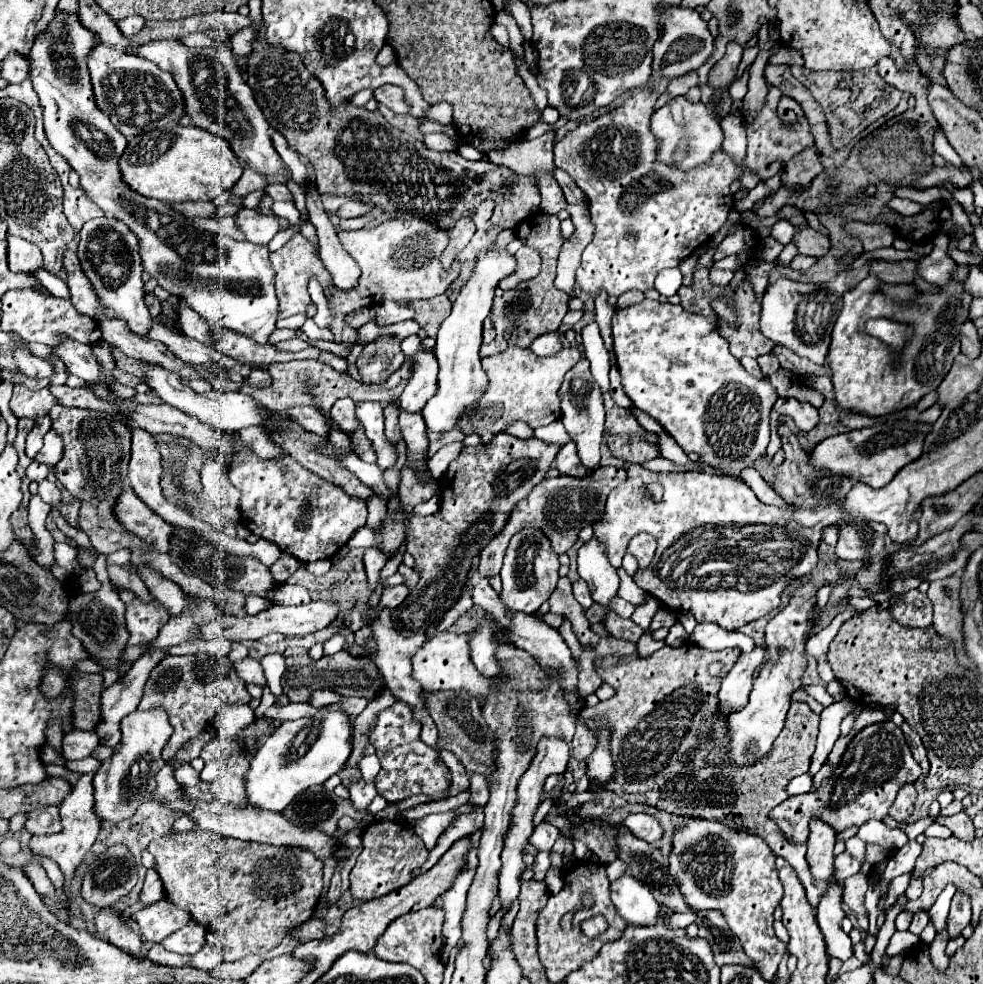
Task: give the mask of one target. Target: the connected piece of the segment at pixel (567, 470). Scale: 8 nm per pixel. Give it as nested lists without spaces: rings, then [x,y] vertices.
[[[570,441],[566,443],[558,455],[556,455],[556,467],[562,475],[572,475],[572,477],[586,477],[590,471],[582,465],[578,451],[576,451],[576,443]]]

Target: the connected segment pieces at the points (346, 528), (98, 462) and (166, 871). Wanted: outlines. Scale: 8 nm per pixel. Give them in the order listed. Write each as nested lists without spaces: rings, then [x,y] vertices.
[[[244,449],[242,463],[228,467],[230,483],[242,493],[242,525],[254,535],[276,543],[284,553],[310,563],[330,559],[344,547],[350,535],[366,523],[366,501],[348,495],[342,487],[314,475],[292,455],[258,459],[254,451]]]
[[[56,405],[52,409],[52,429],[60,435],[64,443],[64,455],[54,465],[54,475],[66,487],[74,497],[80,499],[80,515],[78,525],[80,529],[90,537],[90,543],[98,553],[114,553],[118,549],[132,549],[132,565],[148,563],[156,571],[160,571],[166,579],[172,579],[180,583],[184,591],[190,591],[192,595],[202,595],[214,599],[220,607],[224,607],[224,601],[220,599],[220,591],[216,587],[210,587],[202,579],[188,577],[172,559],[170,555],[154,553],[146,543],[142,543],[136,535],[126,533],[126,529],[114,519],[112,505],[114,499],[120,495],[124,483],[128,481],[128,461],[130,461],[130,431],[124,423],[118,423],[112,415],[106,415],[104,411],[90,411],[90,409],[76,409],[76,407],[64,407]]]
[[[192,829],[184,833],[170,833],[162,839],[150,843],[148,851],[154,855],[166,899],[176,907],[190,913],[190,917],[204,929],[220,935],[220,949],[224,961],[236,961],[246,955],[266,955],[272,951],[290,929],[302,925],[314,917],[316,905],[322,895],[322,861],[308,849],[300,847],[276,847],[270,843],[240,841],[230,837],[216,837],[216,833],[206,829]]]

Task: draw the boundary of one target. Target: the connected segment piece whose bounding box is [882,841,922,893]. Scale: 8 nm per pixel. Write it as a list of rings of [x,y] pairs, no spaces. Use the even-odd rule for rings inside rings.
[[[908,841],[902,849],[898,849],[896,853],[890,855],[884,875],[882,875],[882,893],[888,889],[890,879],[914,869],[914,861],[920,855],[920,851],[922,851],[922,845],[918,841]]]

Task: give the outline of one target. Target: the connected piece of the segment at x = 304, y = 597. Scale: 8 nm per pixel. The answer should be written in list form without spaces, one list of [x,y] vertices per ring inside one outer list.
[[[284,583],[282,587],[278,587],[278,591],[274,591],[274,599],[270,599],[276,605],[304,605],[310,603],[310,591],[302,585],[288,585]]]

